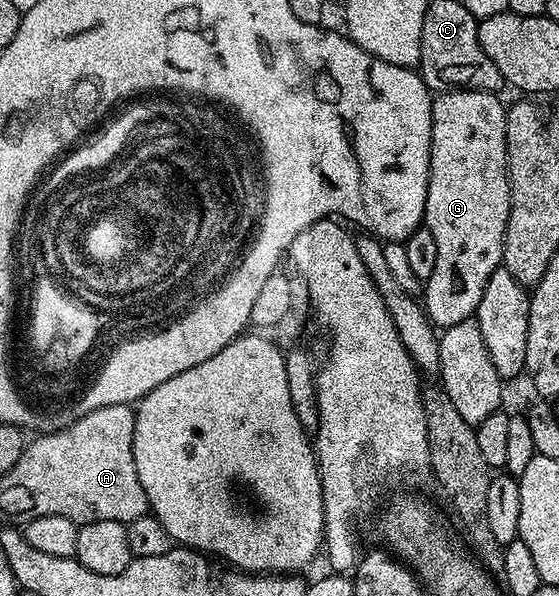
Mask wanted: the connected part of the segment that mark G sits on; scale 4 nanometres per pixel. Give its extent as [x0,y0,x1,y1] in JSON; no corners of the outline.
[424,91,510,329]

